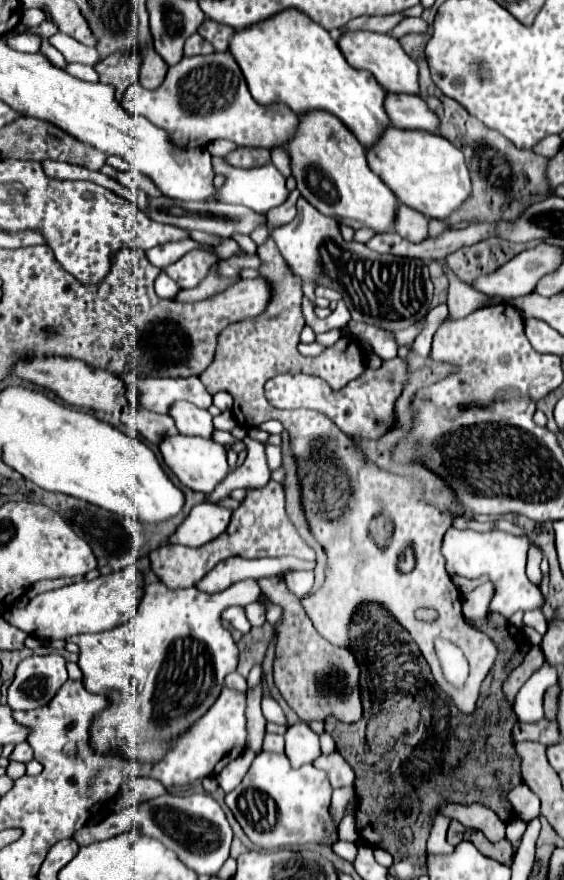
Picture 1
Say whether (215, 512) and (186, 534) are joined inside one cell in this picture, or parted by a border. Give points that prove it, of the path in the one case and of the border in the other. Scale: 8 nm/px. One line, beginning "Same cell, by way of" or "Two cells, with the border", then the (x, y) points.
Same cell, by way of (199, 524)

